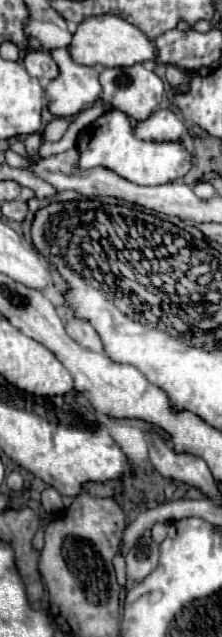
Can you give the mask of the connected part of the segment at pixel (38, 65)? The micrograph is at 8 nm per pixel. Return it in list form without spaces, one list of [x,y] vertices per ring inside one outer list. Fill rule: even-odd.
[[[28,51],[22,59],[26,71],[32,75],[32,77],[44,77],[44,79],[54,79],[58,75],[58,67],[56,63],[52,63],[52,57],[50,53],[46,51]]]

